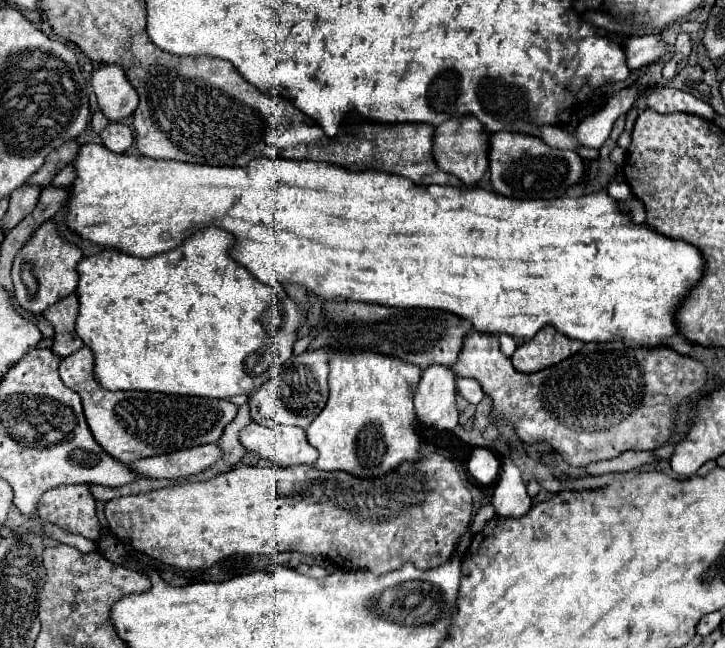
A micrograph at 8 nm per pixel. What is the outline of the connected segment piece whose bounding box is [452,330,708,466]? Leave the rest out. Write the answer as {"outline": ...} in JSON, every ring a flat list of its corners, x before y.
{"outline":[[470,330,470,332,468,332,466,342,464,342,464,348,462,348,462,354,460,354,458,362,452,366,452,370,454,370,456,376,474,378,474,380,482,386,484,394,488,394,488,396,492,398,492,414,490,414,490,418,492,418,492,424,494,424,494,426,506,426,506,428,510,428,510,430,514,432,514,436,518,438,518,442,522,442,522,444,526,444,526,446,534,446,534,444,540,444,540,442,548,444,548,446,550,446,552,450,556,450,570,466,586,466,586,464,590,464,590,462,610,460,610,458,616,458,616,456,620,456,622,452,628,452,628,450,656,450,658,446,662,446,664,442,670,440,672,428,674,428,674,418,672,418,672,416,676,414,676,410,686,402,686,398,694,398,698,392,702,392,702,388,706,386,706,378,708,378,708,376,706,376,704,364,700,364,698,360,694,360,694,358,690,358,690,356,682,356,682,354,678,354,678,352,672,350,672,348,646,350,646,348,630,348,630,346,624,346,624,344,620,344,620,342,610,342,610,344,592,344,592,342,590,342,590,344,584,344,580,352,572,354,570,358,566,358,566,360,560,362,560,364,554,364,554,366,544,368,544,370,540,370,540,372,522,374,522,372,518,372,518,370,512,366,510,358,504,356,504,354,500,352,498,336,494,336,494,334,484,334,484,332,478,332,478,330]]}

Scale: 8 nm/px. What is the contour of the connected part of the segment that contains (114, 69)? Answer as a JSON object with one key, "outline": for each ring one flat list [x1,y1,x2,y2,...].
{"outline":[[108,64,96,70,90,84,106,118,118,122,134,114,138,106,138,94,118,64]]}

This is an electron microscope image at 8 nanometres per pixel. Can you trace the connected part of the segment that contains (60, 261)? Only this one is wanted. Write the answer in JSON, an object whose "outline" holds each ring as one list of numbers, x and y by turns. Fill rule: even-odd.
{"outline":[[54,220,44,222,34,230,30,240,20,248,20,252,14,258,12,266,12,280,14,280,14,294,16,302,34,314,40,314,46,310,46,306,62,300,78,286,78,272,76,266,82,260,82,250,70,242,66,242]]}

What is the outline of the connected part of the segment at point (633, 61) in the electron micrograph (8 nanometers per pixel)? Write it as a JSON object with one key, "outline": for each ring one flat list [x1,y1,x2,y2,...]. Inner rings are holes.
{"outline":[[632,36,624,44,626,64,630,70,648,66,652,60,664,56,668,50,670,44,666,44,660,36]]}

